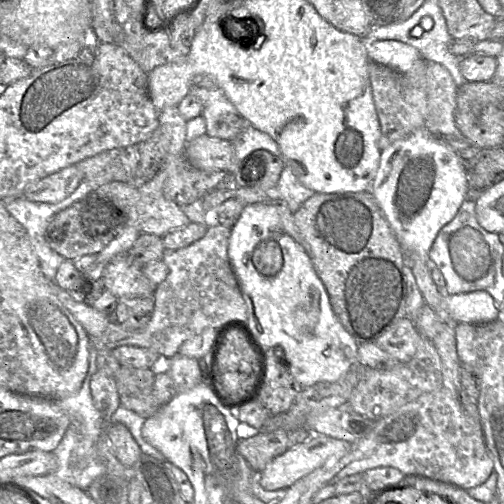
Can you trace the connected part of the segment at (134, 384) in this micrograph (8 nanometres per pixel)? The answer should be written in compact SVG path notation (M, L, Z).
M121 365L114 380L124 408L148 419L162 407L154 394L154 369Z

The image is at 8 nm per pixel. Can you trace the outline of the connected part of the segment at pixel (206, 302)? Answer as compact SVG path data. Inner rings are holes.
M221 225L210 226L205 235L191 245L178 250L165 250L163 261L169 268L166 279L156 286L154 291L154 311L148 324L138 330L129 330L112 320L104 332L91 337L94 350L113 350L129 345L154 350L164 358L174 357L182 344L200 334L206 328L215 328L229 319L247 320L247 306L239 288L228 257L228 244L231 228Z

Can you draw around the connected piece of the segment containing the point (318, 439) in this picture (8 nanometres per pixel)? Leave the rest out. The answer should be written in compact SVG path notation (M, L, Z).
M310 434L310 437L303 443L293 446L283 454L273 459L266 468L257 474L259 484L268 491L288 489L296 481L308 475L315 469L328 462L335 462L342 458L352 448L349 442L335 439L323 434Z

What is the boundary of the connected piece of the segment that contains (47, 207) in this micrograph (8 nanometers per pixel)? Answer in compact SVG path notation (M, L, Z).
M82 181L74 192L59 203L33 202L19 196L5 202L5 206L8 212L26 229L37 257L58 269L66 258L47 244L45 240L46 228L58 212L84 198L94 189L96 189L95 184Z

